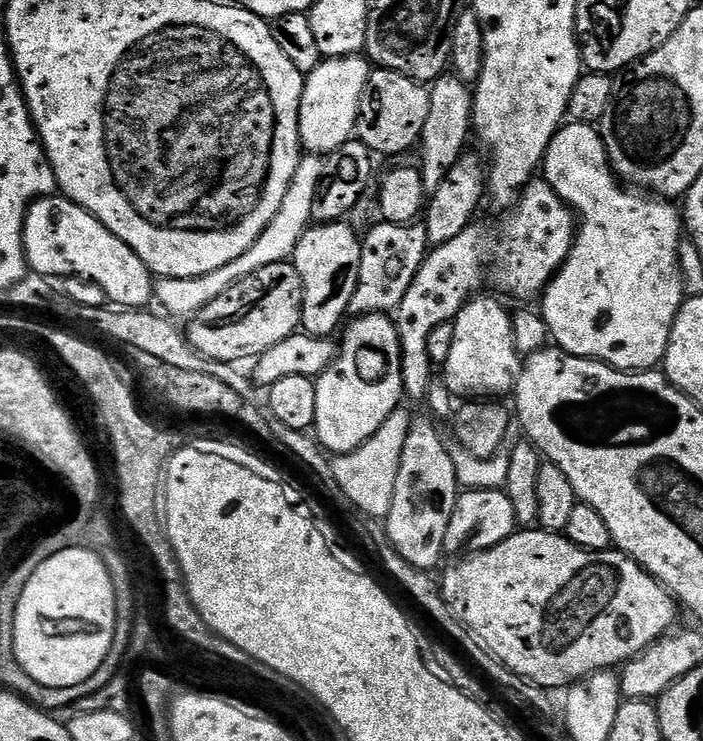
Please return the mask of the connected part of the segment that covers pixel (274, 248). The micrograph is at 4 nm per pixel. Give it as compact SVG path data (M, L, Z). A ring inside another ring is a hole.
M320 154L301 155L298 170L294 170L294 178L290 178L290 190L286 190L286 198L282 198L282 210L278 210L278 214L274 214L270 226L266 226L266 230L262 230L258 242L254 242L254 246L250 246L250 250L246 250L246 254L242 254L242 258L222 266L222 270L214 270L210 274L198 278L187 280L186 278L165 276L157 279L154 284L155 303L157 305L160 303L159 307L169 317L191 318L196 315L198 310L202 310L207 304L214 302L214 298L218 298L218 294L230 290L230 286L234 286L242 278L262 270L262 266L291 261L302 234L313 223L314 194L318 194L318 182L324 173L324 161L325 157Z

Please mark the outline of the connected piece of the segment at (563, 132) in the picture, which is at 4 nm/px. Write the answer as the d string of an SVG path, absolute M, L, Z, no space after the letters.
M568 122L552 135L544 155L542 176L569 204L579 224L568 261L542 293L542 315L549 337L555 347L572 356L601 360L603 364L622 372L655 369L664 359L672 324L686 299L680 264L681 209L655 194L647 196L643 191L625 186L608 162L603 136L591 124Z

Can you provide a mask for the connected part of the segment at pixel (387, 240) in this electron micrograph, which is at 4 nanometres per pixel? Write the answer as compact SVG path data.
M423 222L379 223L362 236L362 266L358 270L358 286L354 290L354 298L350 298L348 307L349 313L356 318L369 316L371 312L395 313L402 298L406 298L406 290L410 290L410 282L414 282L414 274L418 274L424 257L430 251Z

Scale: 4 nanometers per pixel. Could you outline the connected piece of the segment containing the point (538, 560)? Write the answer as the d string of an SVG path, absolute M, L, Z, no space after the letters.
M517 530L506 537L498 546L485 552L469 555L467 558L456 562L453 568L446 569L444 580L441 579L439 585L440 592L444 595L444 600L450 606L452 613L480 639L484 647L496 655L496 659L503 662L511 672L516 672L525 680L535 684L537 688L545 690L551 690L551 688L564 690L583 680L585 676L593 676L595 672L623 666L649 648L654 641L669 635L677 627L676 608L678 609L678 601L676 597L660 581L653 578L637 560L630 559L625 552L619 550L588 552L558 532Z

